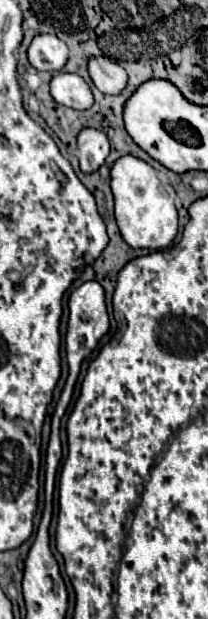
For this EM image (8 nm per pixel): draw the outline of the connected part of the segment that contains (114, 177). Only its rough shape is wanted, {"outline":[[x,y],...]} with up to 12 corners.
{"outline":[[139,157],[111,169],[115,219],[133,249],[177,235],[175,189]]}

